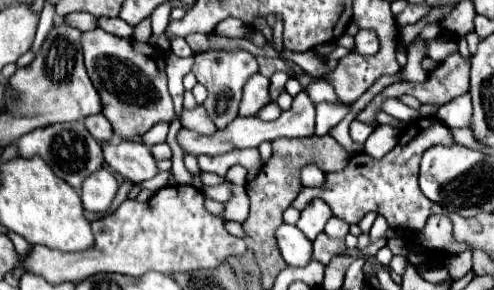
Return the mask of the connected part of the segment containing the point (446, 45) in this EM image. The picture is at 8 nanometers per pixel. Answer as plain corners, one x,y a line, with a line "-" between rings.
438,35
426,41
426,57
432,57
438,63
456,51
458,51
458,41
450,41
448,35

